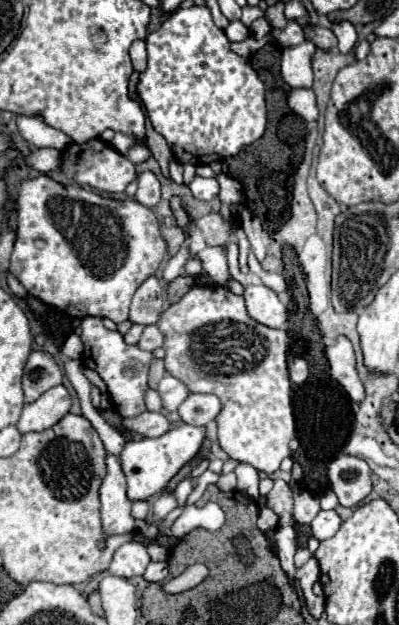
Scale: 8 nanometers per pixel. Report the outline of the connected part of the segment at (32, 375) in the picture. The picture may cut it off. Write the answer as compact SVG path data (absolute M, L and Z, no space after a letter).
M34 350L26 362L24 376L22 376L24 400L34 402L46 390L50 390L58 384L62 384L62 370L58 368L56 360L48 352Z

